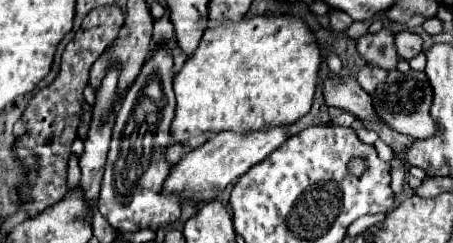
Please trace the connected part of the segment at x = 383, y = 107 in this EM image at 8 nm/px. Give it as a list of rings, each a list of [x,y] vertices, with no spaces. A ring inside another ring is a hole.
[[[391,70],[387,80],[381,82],[375,92],[371,94],[371,102],[375,108],[375,114],[379,120],[389,126],[391,130],[399,134],[407,134],[411,138],[429,138],[435,132],[433,118],[429,114],[429,106],[433,100],[433,90],[429,86],[429,80],[425,72],[409,70],[407,74],[401,74],[399,70]]]

